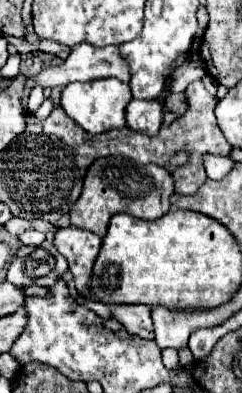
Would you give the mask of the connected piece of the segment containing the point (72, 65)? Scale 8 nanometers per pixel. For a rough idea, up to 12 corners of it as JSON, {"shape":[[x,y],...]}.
{"shape":[[75,45],[59,67],[43,69],[29,85],[65,87],[73,81],[117,77],[129,65],[117,45]]}

